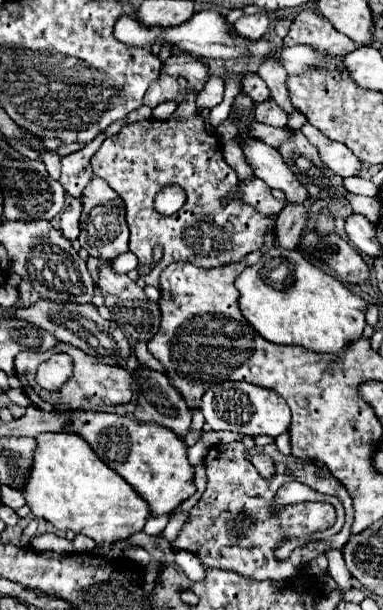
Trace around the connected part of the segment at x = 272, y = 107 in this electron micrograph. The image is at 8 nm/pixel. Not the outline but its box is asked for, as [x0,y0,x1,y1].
[255,99,287,127]

